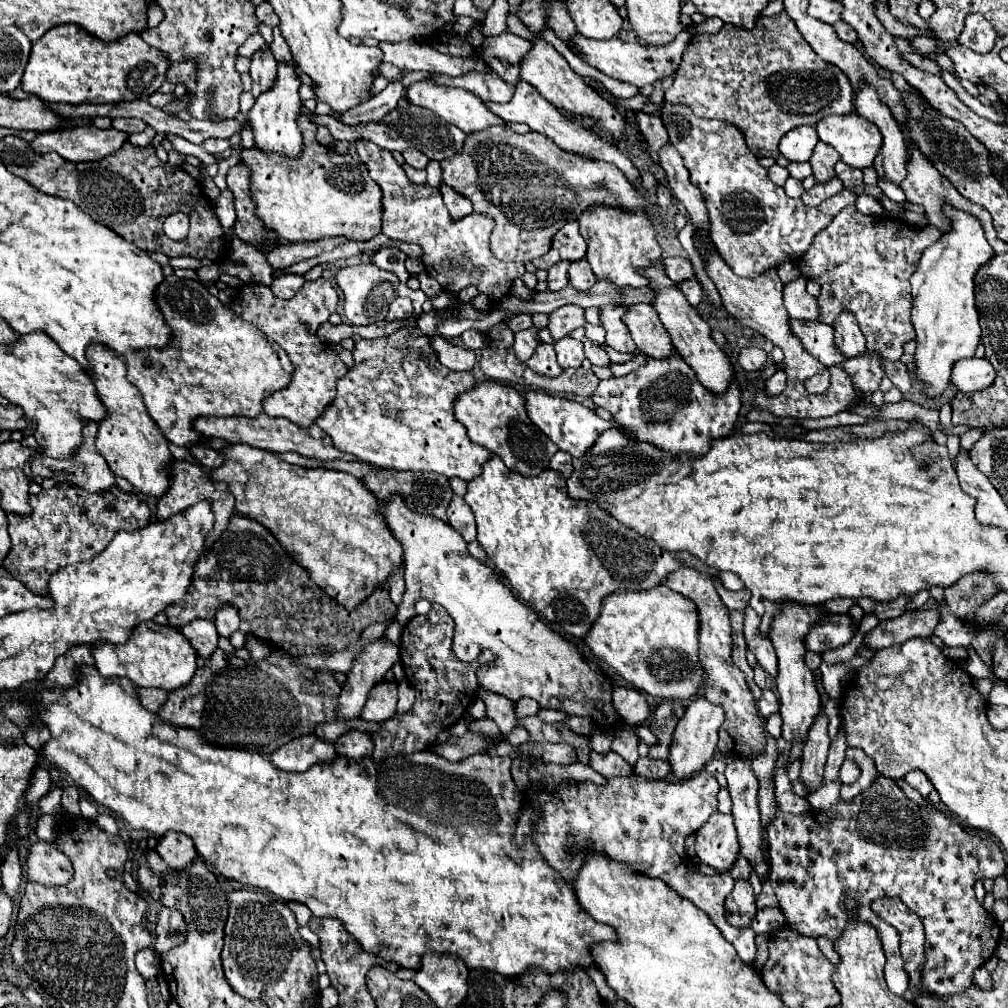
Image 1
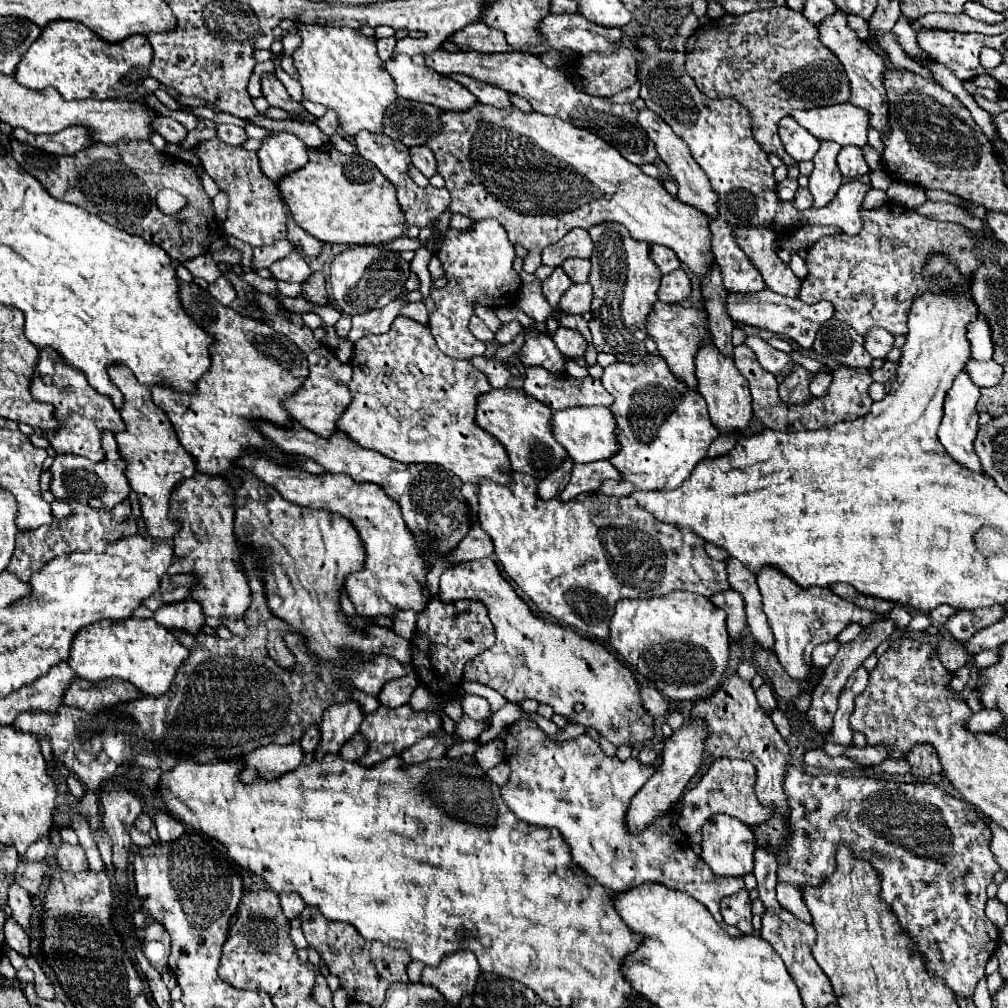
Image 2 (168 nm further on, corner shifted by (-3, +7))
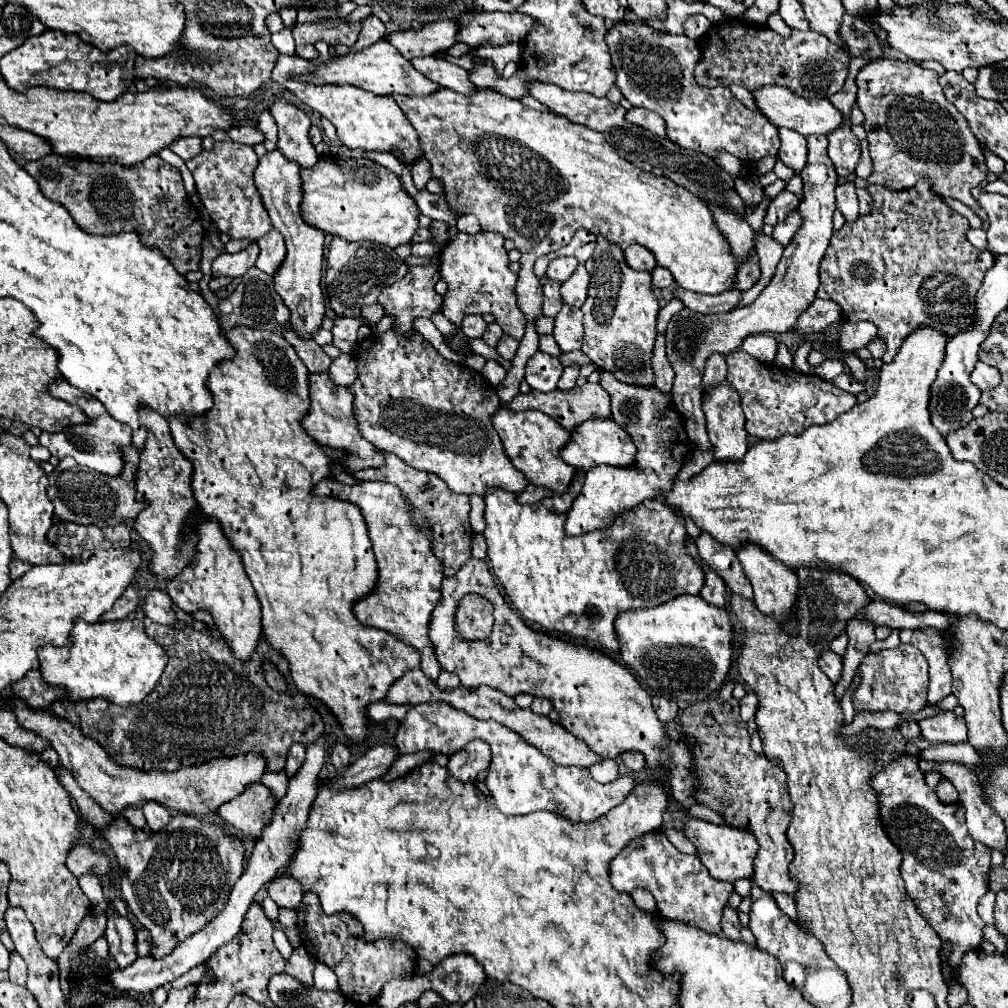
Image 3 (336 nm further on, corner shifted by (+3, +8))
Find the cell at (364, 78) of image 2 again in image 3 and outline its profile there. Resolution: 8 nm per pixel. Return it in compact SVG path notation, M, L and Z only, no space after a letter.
M298 56L278 58L276 68L272 72L272 80L288 88L300 102L328 118L334 124L338 138L346 148L362 148L366 152L390 152L390 154L400 152L402 162L406 166L412 166L416 160L424 156L418 142L418 134L414 132L404 112L400 112L398 104L390 96L376 96L356 86L312 86L294 80L294 74L308 72L310 68L314 68L314 64Z

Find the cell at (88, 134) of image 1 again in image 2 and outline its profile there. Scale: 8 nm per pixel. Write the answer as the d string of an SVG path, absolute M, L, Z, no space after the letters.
M80 127L62 129L56 135L34 135L34 133L28 133L26 129L18 129L18 141L56 155L72 155L92 145L92 137L88 137L88 131Z

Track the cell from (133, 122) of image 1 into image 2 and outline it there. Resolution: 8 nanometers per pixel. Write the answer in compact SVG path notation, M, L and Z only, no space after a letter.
M160 115L160 121L156 121L156 133L160 133L166 141L172 141L178 145L186 137L188 131L176 119Z

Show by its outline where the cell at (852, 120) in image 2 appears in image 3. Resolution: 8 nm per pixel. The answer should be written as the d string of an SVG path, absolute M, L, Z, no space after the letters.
M766 86L760 88L754 94L754 102L758 110L776 126L776 128L790 128L794 132L800 132L802 136L810 134L830 134L832 130L842 126L842 114L826 100L826 98L804 98L794 96L790 88L778 88L778 86Z

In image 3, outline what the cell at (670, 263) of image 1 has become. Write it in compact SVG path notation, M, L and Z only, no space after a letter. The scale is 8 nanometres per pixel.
M638 244L626 248L624 256L626 256L626 264L630 264L630 268L634 268L638 272L652 272L656 268L656 260L654 260L652 252Z

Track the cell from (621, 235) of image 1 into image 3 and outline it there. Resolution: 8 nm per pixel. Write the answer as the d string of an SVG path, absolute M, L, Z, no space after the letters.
M598 238L594 256L584 264L592 276L588 298L582 306L584 312L584 344L582 352L600 368L612 372L616 380L624 384L654 386L652 372L652 348L656 338L658 302L650 290L650 274L634 272L626 260L622 248Z

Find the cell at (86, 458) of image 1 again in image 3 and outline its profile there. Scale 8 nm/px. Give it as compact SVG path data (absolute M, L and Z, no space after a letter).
M134 446L124 450L126 468L122 476L104 476L90 468L82 468L74 458L62 458L58 466L48 474L48 496L54 504L54 514L64 522L74 524L94 524L98 528L116 526L134 520L146 502L136 500L136 470L140 464L140 454Z

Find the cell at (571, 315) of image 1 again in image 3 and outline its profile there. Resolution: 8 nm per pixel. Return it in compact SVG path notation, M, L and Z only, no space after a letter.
M580 264L576 268L576 272L566 280L562 282L562 288L560 288L560 294L562 294L562 300L570 306L576 306L580 308L586 300L586 290L588 290L588 282L590 282L590 276L584 268L584 264Z

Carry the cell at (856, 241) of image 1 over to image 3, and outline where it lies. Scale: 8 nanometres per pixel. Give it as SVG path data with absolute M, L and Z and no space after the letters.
M920 180L918 184L914 184L914 188L906 188L906 190L890 190L890 188L882 188L878 184L868 184L866 190L872 194L874 198L874 204L872 204L872 212L866 214L866 216L858 216L858 220L854 220L854 224L844 224L840 230L836 230L832 234L832 240L830 240L830 246L820 262L820 288L818 288L818 296L824 298L824 300L834 300L836 304L840 304L842 308L842 316L844 320L850 320L850 322L858 322L858 320L868 320L872 324L876 324L878 328L878 336L884 338L886 342L886 360L884 362L892 362L894 356L898 354L902 342L906 340L906 336L914 330L918 330L920 326L934 326L934 330L942 332L944 336L954 336L958 332L964 332L968 330L972 324L974 324L974 318L976 318L976 292L978 288L982 286L982 280L986 276L986 272L994 266L994 256L988 252L988 250L980 250L980 248L974 248L968 240L966 240L966 232L970 230L970 224L968 220L954 212L942 196L938 196L932 188L930 188L930 182L928 180Z

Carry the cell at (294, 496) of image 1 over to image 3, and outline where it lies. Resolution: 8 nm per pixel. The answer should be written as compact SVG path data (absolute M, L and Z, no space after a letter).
M322 480L314 488L316 496L338 496L342 500L350 500L360 506L370 540L374 544L374 554L378 562L378 574L380 580L370 596L362 598L354 606L356 618L370 628L380 628L384 632L390 632L404 644L418 650L420 656L420 668L426 676L432 680L440 674L440 664L434 654L434 646L428 638L428 624L432 610L442 598L440 586L444 578L442 560L438 560L432 554L432 540L430 540L430 528L428 524L418 526L412 518L412 506L406 502L406 496L398 486L386 484L386 482L360 482L356 486L342 484L338 480Z

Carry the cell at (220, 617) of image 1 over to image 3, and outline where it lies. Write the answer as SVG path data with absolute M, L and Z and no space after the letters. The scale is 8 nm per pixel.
M214 520L198 522L198 546L194 562L184 568L180 576L168 582L168 594L188 614L196 610L212 614L214 624L220 630L230 652L234 652L238 660L252 658L252 652L256 650L256 644L262 634L260 602L242 568L240 554L230 546L226 536L222 534L220 524L216 524Z

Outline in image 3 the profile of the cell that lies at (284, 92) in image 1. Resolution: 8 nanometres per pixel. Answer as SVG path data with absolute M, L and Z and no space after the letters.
M278 150L268 152L260 158L260 164L254 172L256 188L262 194L262 202L268 210L268 216L278 232L282 232L286 240L286 260L278 266L274 274L274 288L284 300L286 308L290 308L290 328L302 338L312 340L312 334L320 330L324 318L324 296L320 288L322 278L322 252L324 252L324 232L306 224L300 214L302 202L302 180L298 172L298 164L286 160Z

